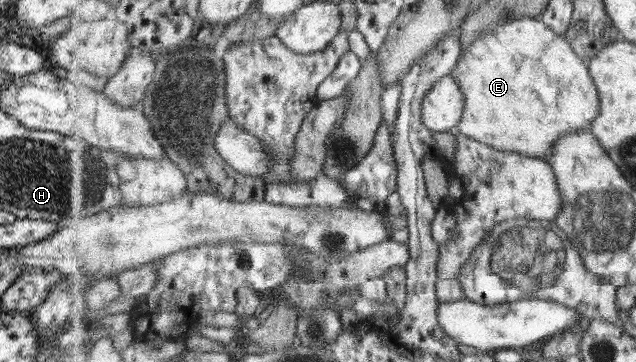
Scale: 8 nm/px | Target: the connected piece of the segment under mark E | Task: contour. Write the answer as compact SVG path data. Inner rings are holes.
M520 17L514 19L513 22L498 25L491 31L486 31L483 35L476 37L476 42L470 45L470 48L464 54L461 54L457 68L458 73L460 73L458 76L458 85L460 85L462 93L466 95L464 101L464 116L462 122L460 122L460 126L458 126L457 132L464 133L474 140L489 144L492 148L500 149L501 151L517 152L529 157L547 160L552 147L560 137L582 129L590 130L592 128L592 120L600 112L600 102L602 102L600 91L598 91L598 87L596 87L595 81L592 79L589 64L580 58L580 56L576 55L573 46L568 43L566 36L554 32L542 18Z

